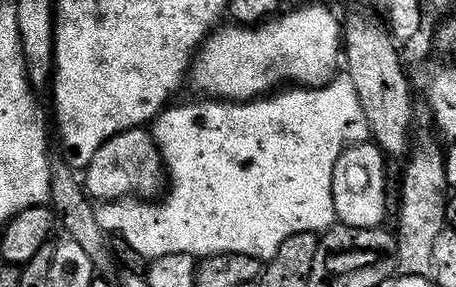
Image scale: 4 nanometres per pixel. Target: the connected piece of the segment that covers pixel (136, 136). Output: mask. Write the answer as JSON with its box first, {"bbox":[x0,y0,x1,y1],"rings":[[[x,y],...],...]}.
{"bbox":[81,126,164,202],"rings":[[[140,126],[113,134],[101,146],[97,146],[97,154],[93,154],[87,167],[82,169],[81,183],[88,197],[99,202],[110,202],[136,194],[143,198],[150,197],[150,192],[158,190],[159,179],[162,181],[164,176],[163,160],[159,157],[155,139],[146,127]]]}

